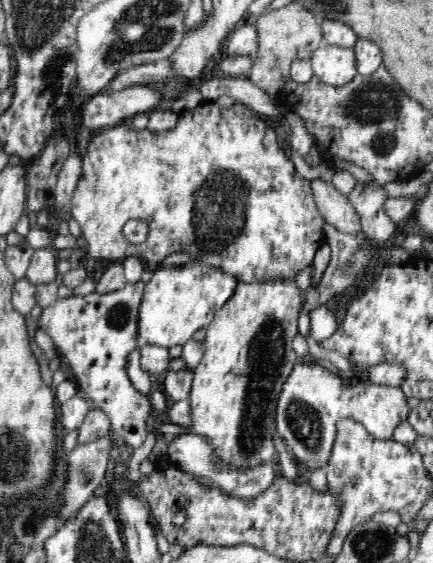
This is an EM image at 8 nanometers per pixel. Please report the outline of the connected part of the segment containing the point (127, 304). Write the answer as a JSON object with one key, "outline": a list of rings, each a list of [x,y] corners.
{"outline":[[[138,281],[113,293],[93,292],[86,297],[60,299],[43,309],[38,321],[39,329],[52,338],[58,357],[68,359],[78,389],[108,415],[116,439],[124,440],[134,449],[148,437],[146,421],[153,410],[148,396],[133,386],[126,371],[128,355],[140,345],[138,315],[144,292],[145,284]]]}

